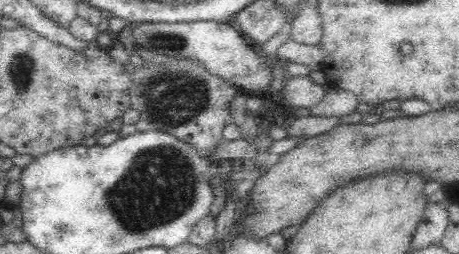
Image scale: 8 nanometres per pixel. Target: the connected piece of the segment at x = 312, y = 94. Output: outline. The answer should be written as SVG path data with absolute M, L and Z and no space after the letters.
M306 76L288 78L284 102L294 108L312 109L323 99L327 90Z

